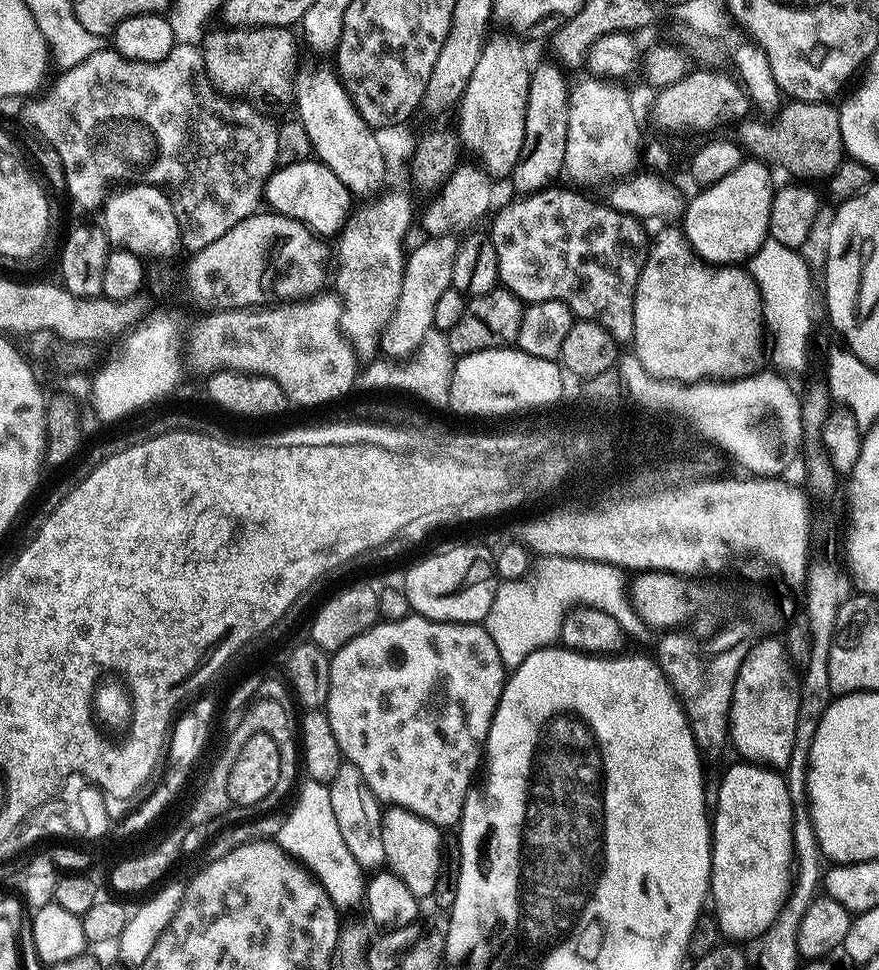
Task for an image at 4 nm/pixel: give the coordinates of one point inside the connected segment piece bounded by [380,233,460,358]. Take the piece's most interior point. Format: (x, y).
(428, 271)

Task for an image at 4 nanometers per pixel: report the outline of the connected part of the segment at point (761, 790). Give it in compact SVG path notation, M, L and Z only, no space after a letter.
M740 766L744 768L728 768L724 772L724 781L720 784L720 789L716 792L716 808L714 804L714 815L710 820L710 827L712 829L712 882L710 885L710 904L716 907L714 910L714 917L716 919L716 925L719 928L719 935L726 938L729 936L729 941L740 942L736 940L752 940L755 941L757 938L763 937L764 932L774 922L774 918L780 912L780 907L783 906L785 900L788 899L789 891L794 883L794 845L792 842L792 803L790 802L790 794L788 793L788 781L779 771L773 770L767 766Z

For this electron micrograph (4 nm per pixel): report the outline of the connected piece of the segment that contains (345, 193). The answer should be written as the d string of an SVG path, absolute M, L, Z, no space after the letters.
M315 158L277 167L264 183L264 200L272 212L304 223L321 238L339 234L354 208L354 197L342 178Z

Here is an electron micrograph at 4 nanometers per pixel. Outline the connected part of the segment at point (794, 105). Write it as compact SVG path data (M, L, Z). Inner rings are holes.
M792 100L783 105L774 122L765 122L760 118L745 119L739 125L739 143L747 151L749 148L755 159L765 162L777 160L790 175L800 180L827 181L828 176L834 174L846 158L840 113L832 106L828 102Z

